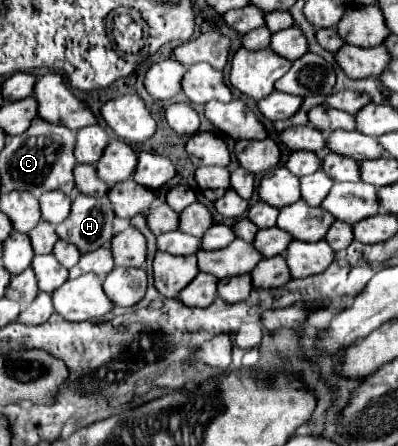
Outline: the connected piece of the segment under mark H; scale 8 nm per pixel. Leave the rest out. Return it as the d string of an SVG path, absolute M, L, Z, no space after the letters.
M78 194L72 202L72 212L70 216L56 226L56 234L62 238L62 240L70 240L72 244L78 246L80 252L90 252L90 250L96 250L100 246L104 246L106 242L112 240L112 228L114 228L114 210L112 210L112 204L108 200L108 196L102 196L102 198L96 198L96 196L84 196L84 194Z

